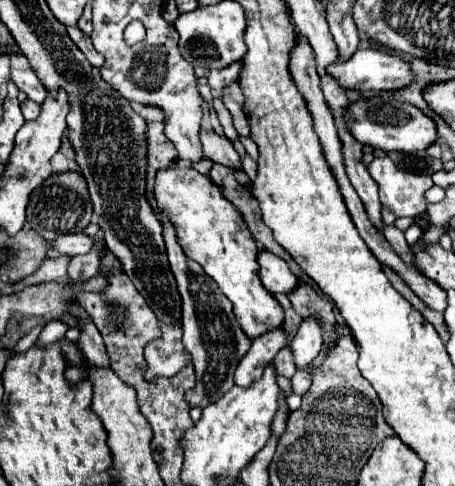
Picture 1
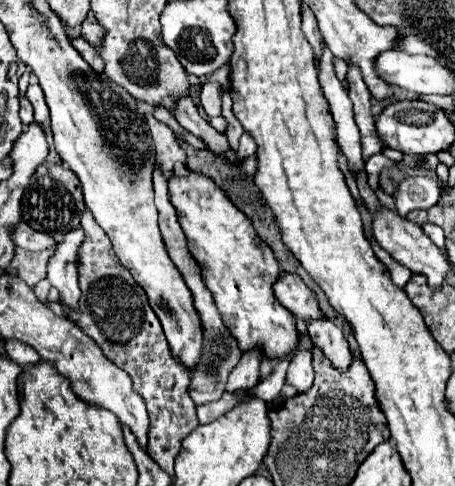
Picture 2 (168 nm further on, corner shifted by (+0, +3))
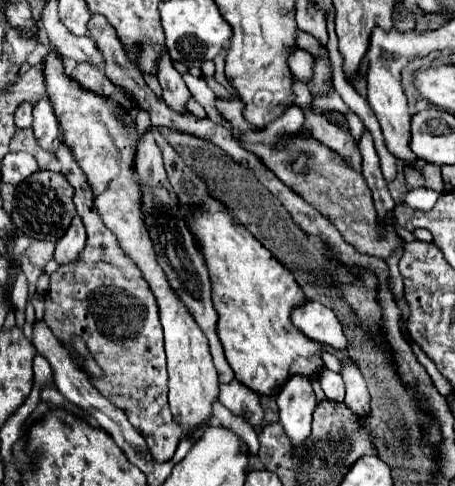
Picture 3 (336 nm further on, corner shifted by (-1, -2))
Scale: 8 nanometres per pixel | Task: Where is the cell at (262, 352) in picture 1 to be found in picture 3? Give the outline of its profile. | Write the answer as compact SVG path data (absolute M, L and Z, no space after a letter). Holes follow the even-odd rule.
M233 379L231 383L223 383L219 391L219 401L229 407L233 413L243 415L251 421L253 427L261 425L263 421L263 407L259 403L259 395L239 383L239 379Z

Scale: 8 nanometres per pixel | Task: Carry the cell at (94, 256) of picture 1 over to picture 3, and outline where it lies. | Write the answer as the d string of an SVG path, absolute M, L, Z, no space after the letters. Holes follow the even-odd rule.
M61 145L57 157L61 161L61 173L75 187L73 201L87 229L87 245L75 265L63 265L51 275L43 321L65 345L73 335L83 337L91 357L103 369L103 377L93 379L95 389L127 413L131 425L145 437L155 461L171 461L185 429L173 419L167 405L169 377L157 301L135 263L121 251L115 235L97 215L91 187L71 151Z

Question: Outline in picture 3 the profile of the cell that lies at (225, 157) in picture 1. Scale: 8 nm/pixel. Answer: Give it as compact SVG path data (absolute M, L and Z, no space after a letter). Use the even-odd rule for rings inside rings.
M167 53L161 55L159 59L159 75L157 75L161 87L163 87L163 101L167 103L169 109L175 109L177 113L189 113L185 107L191 93L183 81L183 77L177 73L177 69L171 63L171 57Z

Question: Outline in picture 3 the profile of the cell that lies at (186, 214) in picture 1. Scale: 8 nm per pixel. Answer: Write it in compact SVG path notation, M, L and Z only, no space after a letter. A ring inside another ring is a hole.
M195 205L189 209L187 225L197 237L211 273L213 307L219 313L217 333L225 347L227 363L243 385L261 395L273 395L295 373L307 377L319 373L323 367L319 343L345 349L347 341L335 313L317 301L307 301L291 271L239 225L231 213L207 213Z

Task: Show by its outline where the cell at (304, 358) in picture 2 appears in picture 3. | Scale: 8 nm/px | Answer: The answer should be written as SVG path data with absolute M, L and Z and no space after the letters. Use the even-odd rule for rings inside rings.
M291 377L277 393L281 425L293 443L299 443L311 433L311 415L315 411L315 393L307 377Z

